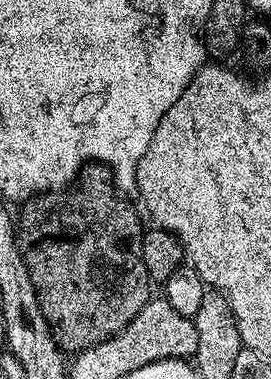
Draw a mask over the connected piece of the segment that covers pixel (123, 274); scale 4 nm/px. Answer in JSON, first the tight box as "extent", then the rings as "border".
{"extent":[26,155,153,354],"border":[[[99,155],[82,156],[77,166],[71,168],[76,178],[83,176],[80,188],[71,186],[62,193],[55,208],[60,216],[51,216],[48,220],[39,220],[27,228],[27,236],[35,240],[38,236],[59,236],[56,240],[39,240],[31,249],[26,249],[27,266],[35,272],[43,272],[43,284],[36,290],[39,300],[51,300],[51,317],[47,325],[51,327],[51,335],[56,344],[67,354],[78,354],[84,349],[101,344],[111,336],[125,330],[133,318],[152,299],[153,281],[147,275],[143,265],[141,246],[145,235],[145,227],[141,220],[140,209],[131,212],[131,208],[116,196],[112,179],[119,173],[119,168],[111,164],[111,160],[99,160]]]}

